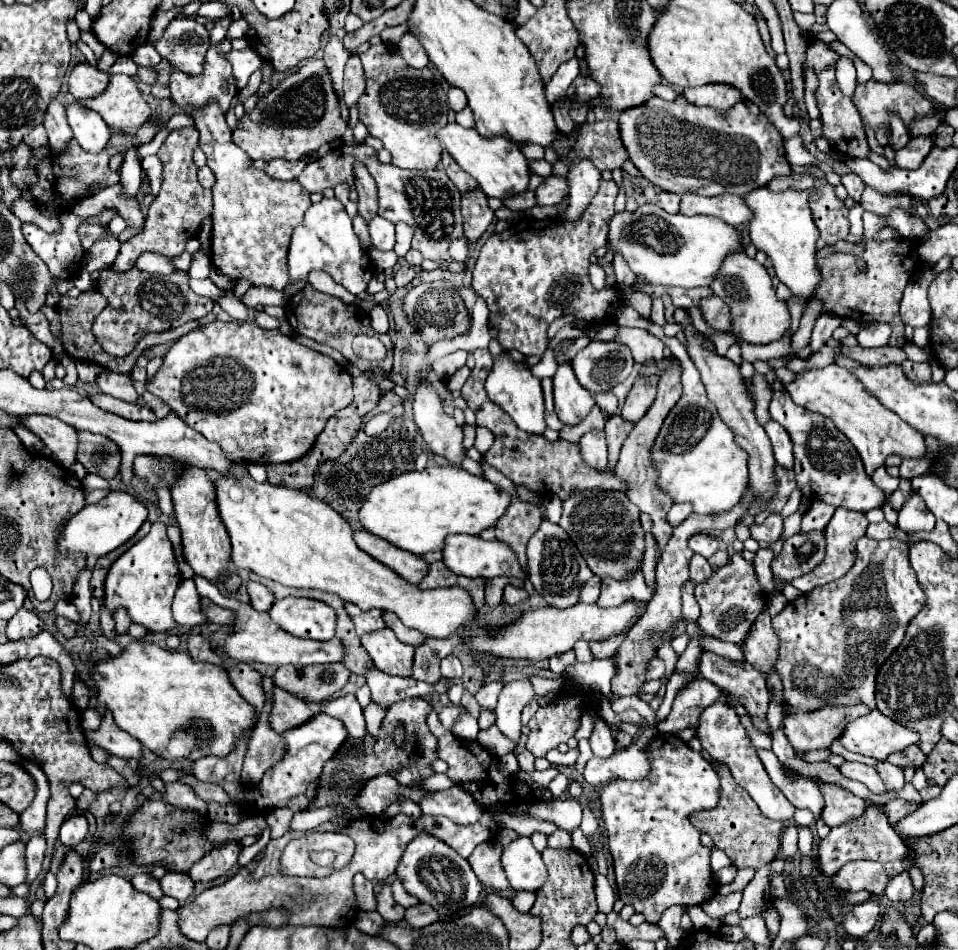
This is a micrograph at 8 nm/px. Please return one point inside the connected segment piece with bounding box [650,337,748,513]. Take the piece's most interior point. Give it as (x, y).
(697, 461)

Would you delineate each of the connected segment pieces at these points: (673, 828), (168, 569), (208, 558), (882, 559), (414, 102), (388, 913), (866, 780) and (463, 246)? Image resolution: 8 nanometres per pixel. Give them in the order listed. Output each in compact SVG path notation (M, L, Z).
M658 733L652 739L650 773L640 781L612 779L600 789L600 813L608 837L608 851L614 859L618 897L642 913L648 923L658 923L664 909L670 905L698 905L712 897L716 885L710 871L710 849L700 843L700 831L692 827L688 815L710 809L718 803L720 781L712 765L692 751L678 735Z
M160 521L152 523L150 533L114 561L104 585L106 607L110 611L118 607L128 609L130 619L134 623L140 623L148 631L170 631L176 627L170 605L172 605L176 587L180 583L180 571L176 567L172 545L170 545L170 539L166 537L164 527L166 525Z
M186 467L184 479L172 487L172 503L176 511L176 521L182 531L182 549L184 559L192 567L192 571L210 583L218 583L228 569L230 563L230 543L220 517L216 515L216 499L212 495L212 481L210 477L198 467Z
M862 537L858 539L858 555L856 555L856 563L852 565L852 569L838 581L832 581L832 583L826 583L822 587L816 587L814 591L810 591L808 595L800 595L798 599L786 603L786 607L776 615L772 617L772 627L780 639L780 647L778 647L778 659L776 659L776 669L782 677L782 683L784 683L784 697L786 697L786 703L792 703L794 707L800 707L800 709L816 709L816 707L822 707L822 705L854 705L854 703L866 703L870 709L876 707L876 701L874 701L874 677L876 677L876 671L878 667L888 659L888 655L900 645L900 641L904 639L904 631L906 631L906 625L908 621L920 611L920 607L924 605L924 593L916 581L916 575L908 563L908 545L902 543L902 541L896 541L896 539L884 539L884 541L872 541L868 537Z
M374 45L374 55L362 55L362 67L366 73L366 91L358 99L360 121L368 127L368 133L382 141L384 149L392 155L392 165L400 169L436 169L442 147L436 143L436 131L444 127L448 119L446 91L430 69L412 69L398 55L394 45Z
M384 885L382 891L380 891L380 895L378 895L376 899L378 899L376 911L384 917L384 921L394 921L394 923L402 921L402 917L404 917L404 907L394 901L390 885Z
M844 763L840 767L840 773L848 779L854 779L854 781L860 781L864 783L874 795L884 795L886 793L886 787L880 779L880 773L870 767L870 765L864 765L864 763Z
M464 237L454 239L454 243L450 243L450 257L454 261L464 261L468 255L468 241Z

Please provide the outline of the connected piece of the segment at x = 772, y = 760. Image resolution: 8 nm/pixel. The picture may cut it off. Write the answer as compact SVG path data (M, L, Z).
M758 749L758 757L762 765L766 767L772 783L788 797L788 801L794 807L804 807L814 813L816 819L820 819L820 807L824 805L824 799L818 791L818 785L798 771L784 765L772 749Z

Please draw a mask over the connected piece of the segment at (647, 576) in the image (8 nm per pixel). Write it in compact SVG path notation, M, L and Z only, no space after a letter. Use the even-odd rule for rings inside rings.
M646 533L644 537L645 552L642 562L642 571L646 584L654 589L657 586L656 583L656 541L651 533Z

